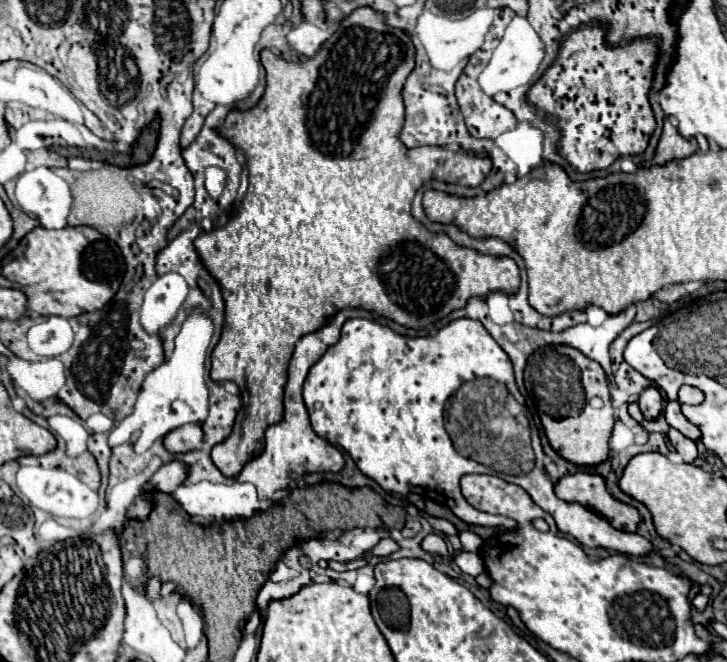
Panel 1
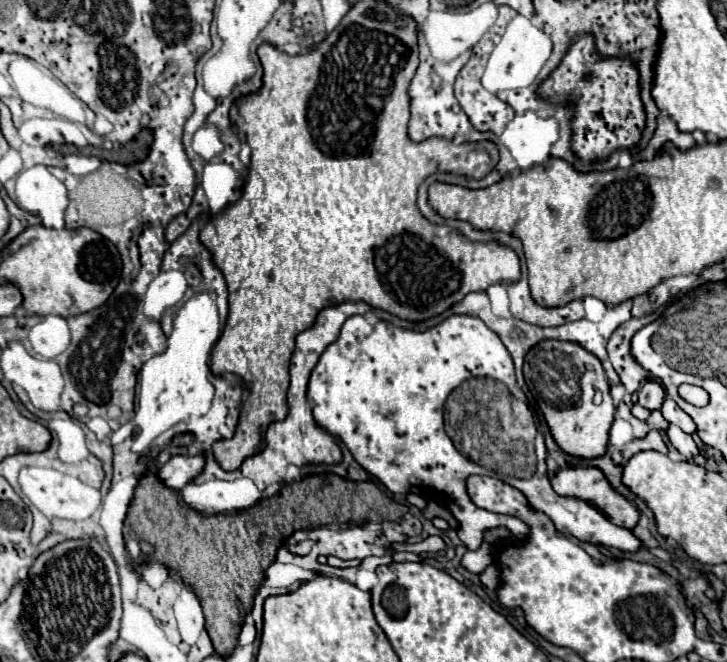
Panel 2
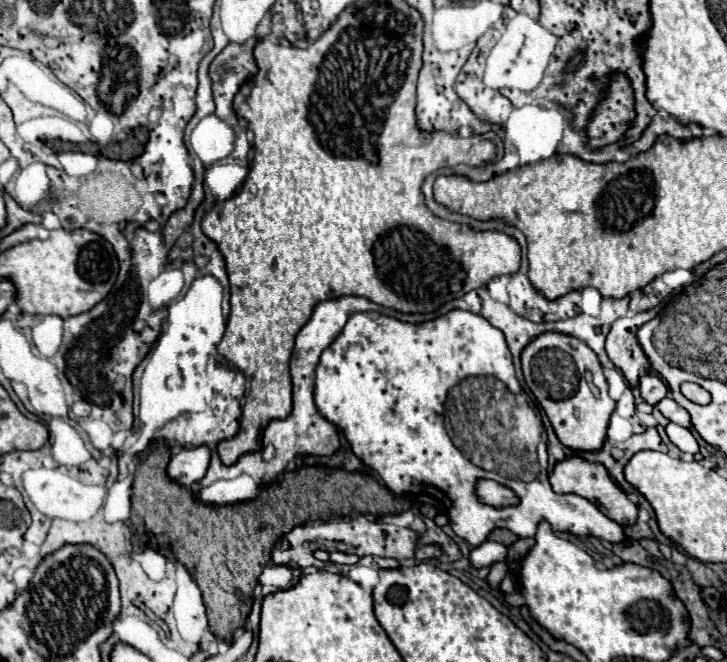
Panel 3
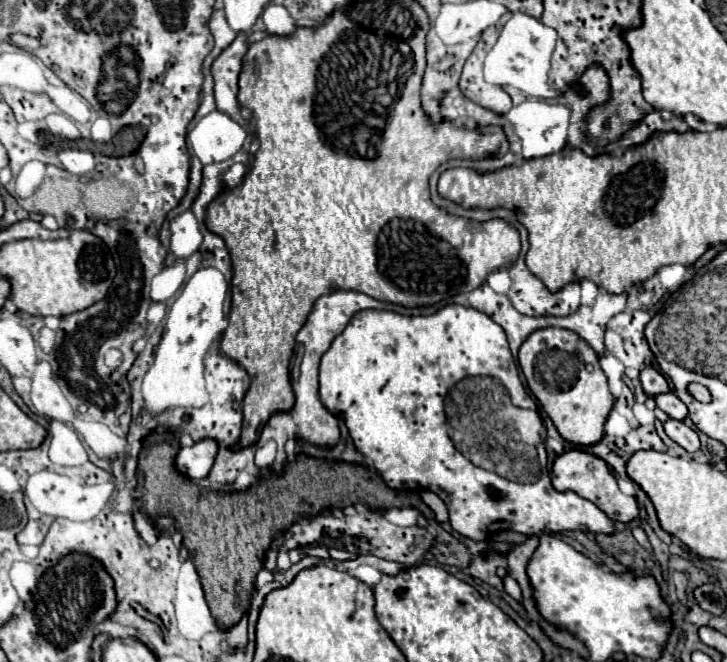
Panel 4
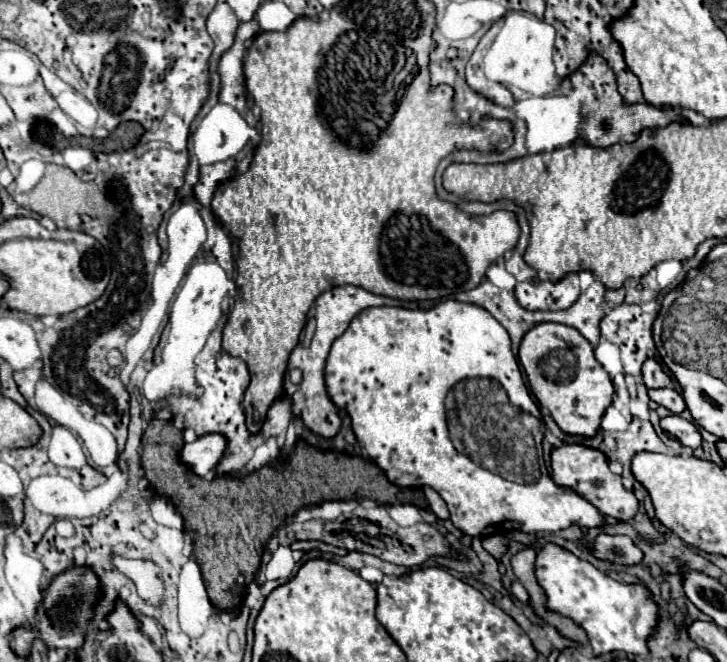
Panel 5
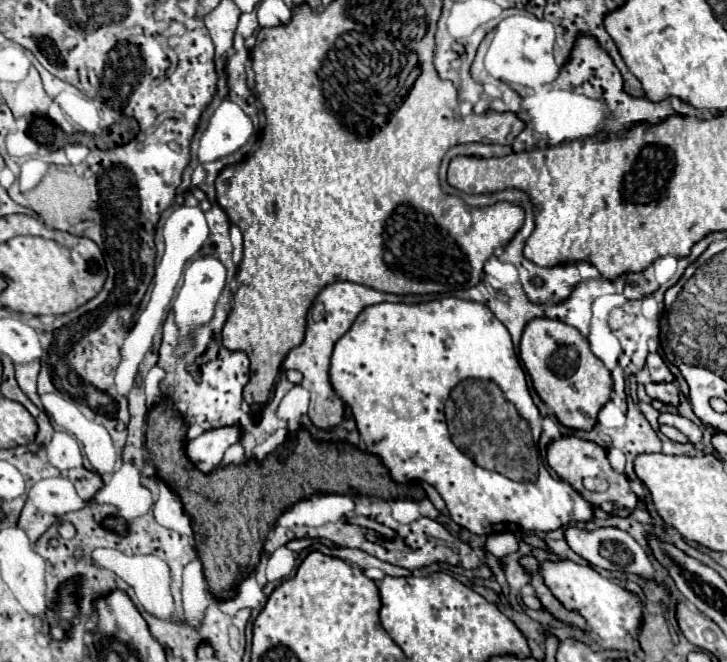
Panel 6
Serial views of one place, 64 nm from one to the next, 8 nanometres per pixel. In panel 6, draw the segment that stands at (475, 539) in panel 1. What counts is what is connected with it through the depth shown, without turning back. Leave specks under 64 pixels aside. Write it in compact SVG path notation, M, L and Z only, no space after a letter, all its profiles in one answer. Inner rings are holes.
M454 296L436 298L420 304L372 304L360 312L352 328L336 342L330 364L332 386L342 398L342 402L352 408L354 420L358 424L368 452L378 454L382 458L382 462L390 470L390 476L396 482L408 482L414 478L432 484L444 498L450 518L462 528L474 534L520 530L548 532L562 528L570 522L590 520L592 506L570 484L552 478L544 464L540 464L538 478L534 482L514 482L498 472L480 468L454 446L446 428L444 404L450 396L450 390L466 378L496 382L504 396L516 406L518 414L530 424L534 443L538 443L542 433L540 412L532 402L526 372L520 366L520 360L514 352L508 328L492 314L492 310L486 304Z

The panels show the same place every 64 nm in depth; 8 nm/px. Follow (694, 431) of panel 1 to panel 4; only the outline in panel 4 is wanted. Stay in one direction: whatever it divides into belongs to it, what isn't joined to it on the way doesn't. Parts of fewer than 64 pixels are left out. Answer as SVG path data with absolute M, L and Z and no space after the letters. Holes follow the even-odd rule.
M664 392L664 394L660 394L660 396L654 396L654 402L656 402L658 408L662 408L670 418L684 420L686 414L688 414L686 404L684 404L674 392Z

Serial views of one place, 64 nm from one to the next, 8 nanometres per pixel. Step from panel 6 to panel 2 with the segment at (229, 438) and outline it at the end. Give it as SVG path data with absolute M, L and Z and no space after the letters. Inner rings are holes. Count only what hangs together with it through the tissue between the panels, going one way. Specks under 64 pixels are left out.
M204 452L190 454L190 456L176 454L160 468L158 478L166 486L174 490L182 490L186 484L196 480L196 476L200 476L202 470L204 470Z

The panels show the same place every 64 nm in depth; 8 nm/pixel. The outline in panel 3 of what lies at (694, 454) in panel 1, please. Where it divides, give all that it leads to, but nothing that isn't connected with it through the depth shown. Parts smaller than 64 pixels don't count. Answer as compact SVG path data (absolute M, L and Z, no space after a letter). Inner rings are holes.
M670 422L670 424L666 426L666 434L668 434L668 438L670 438L682 452L690 452L690 454L696 454L696 452L698 452L698 442L696 442L694 434L692 434L688 428Z

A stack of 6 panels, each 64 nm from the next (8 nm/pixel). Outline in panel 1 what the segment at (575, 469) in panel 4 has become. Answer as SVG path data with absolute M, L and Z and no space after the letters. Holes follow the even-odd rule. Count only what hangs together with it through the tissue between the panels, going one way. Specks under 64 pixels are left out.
M576 472L562 476L556 486L556 496L566 502L578 502L600 516L604 516L614 528L624 532L636 532L640 514L634 506L624 504L616 500L600 474L588 474L588 472Z

